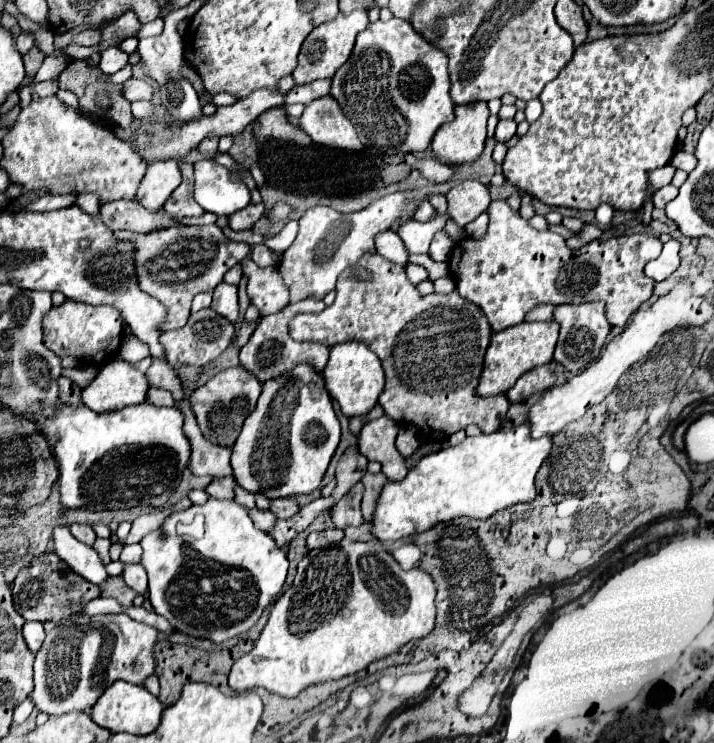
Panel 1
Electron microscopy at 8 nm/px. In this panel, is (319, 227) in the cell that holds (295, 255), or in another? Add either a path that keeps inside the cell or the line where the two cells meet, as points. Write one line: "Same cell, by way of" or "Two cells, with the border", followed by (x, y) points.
Same cell, by way of (308, 244)

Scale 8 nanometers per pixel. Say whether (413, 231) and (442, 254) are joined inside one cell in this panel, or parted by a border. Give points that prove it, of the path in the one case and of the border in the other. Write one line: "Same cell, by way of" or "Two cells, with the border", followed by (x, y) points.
Two cells, with the border (428, 253), (430, 244), (432, 244), (432, 240), (434, 240), (434, 236), (437, 232), (440, 231), (441, 228), (443, 228)

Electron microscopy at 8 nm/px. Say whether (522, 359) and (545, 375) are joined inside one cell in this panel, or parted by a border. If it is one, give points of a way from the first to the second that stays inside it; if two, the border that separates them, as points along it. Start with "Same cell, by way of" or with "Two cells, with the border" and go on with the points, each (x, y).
Two cells, with the border (506, 395), (520, 379), (520, 376), (544, 364), (551, 364), (553, 359)

